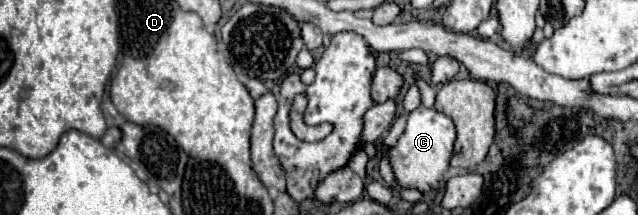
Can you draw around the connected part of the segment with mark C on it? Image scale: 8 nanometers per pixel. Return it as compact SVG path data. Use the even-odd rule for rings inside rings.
M420 104L418 108L406 114L406 128L398 138L398 142L392 148L386 148L384 144L380 144L378 156L380 158L388 156L396 182L402 188L416 188L420 192L430 192L438 188L438 182L442 182L442 176L448 170L448 160L454 148L454 136L456 132L450 116Z

